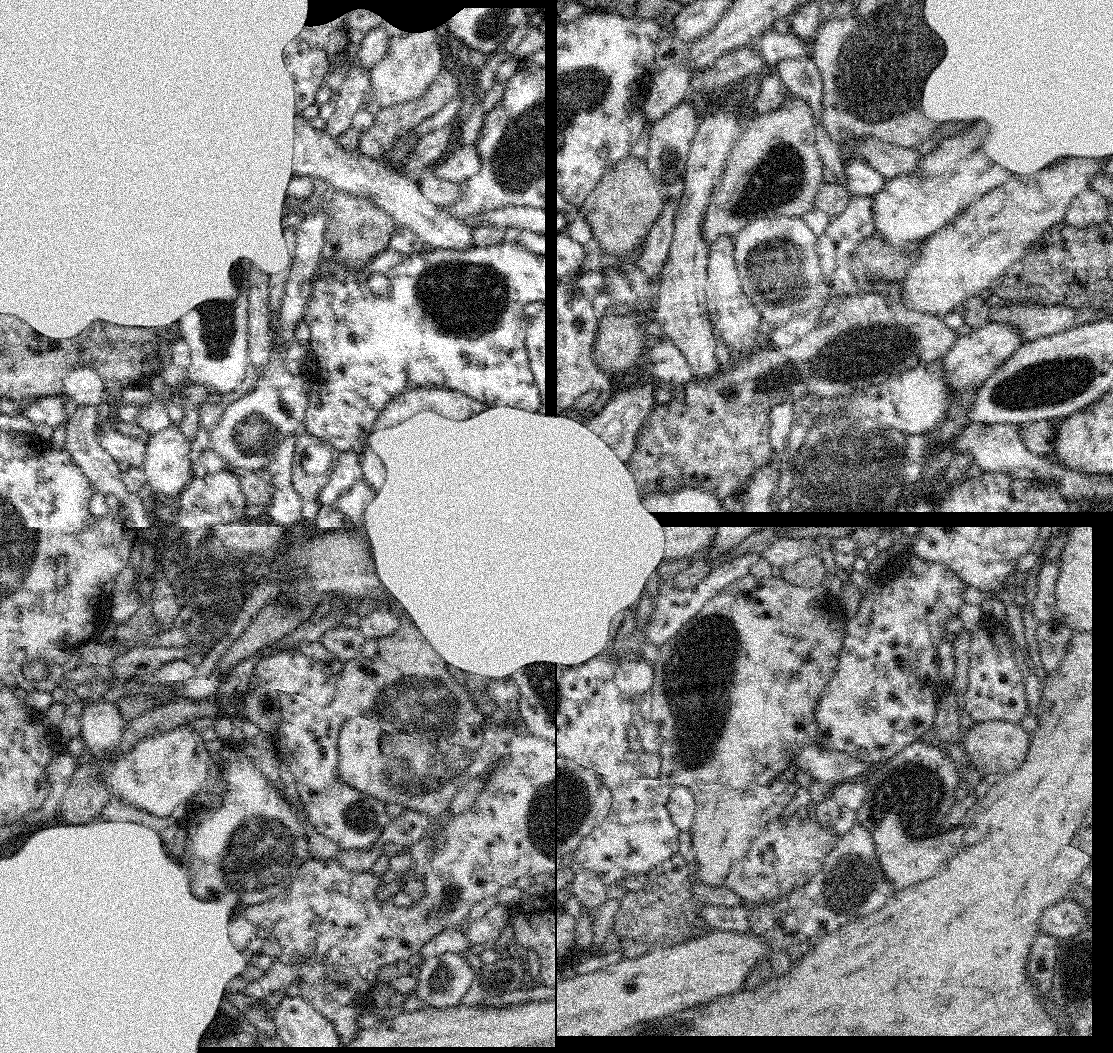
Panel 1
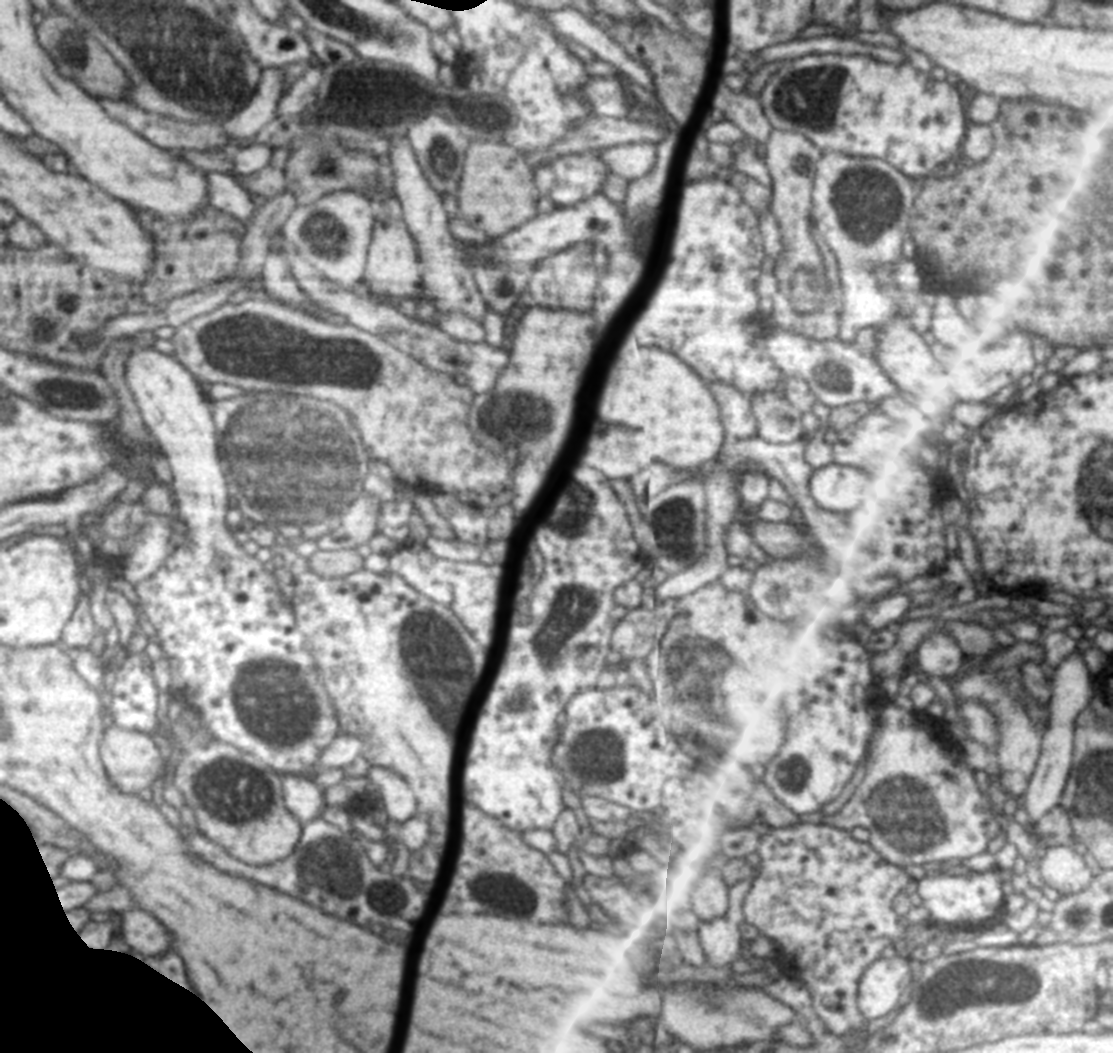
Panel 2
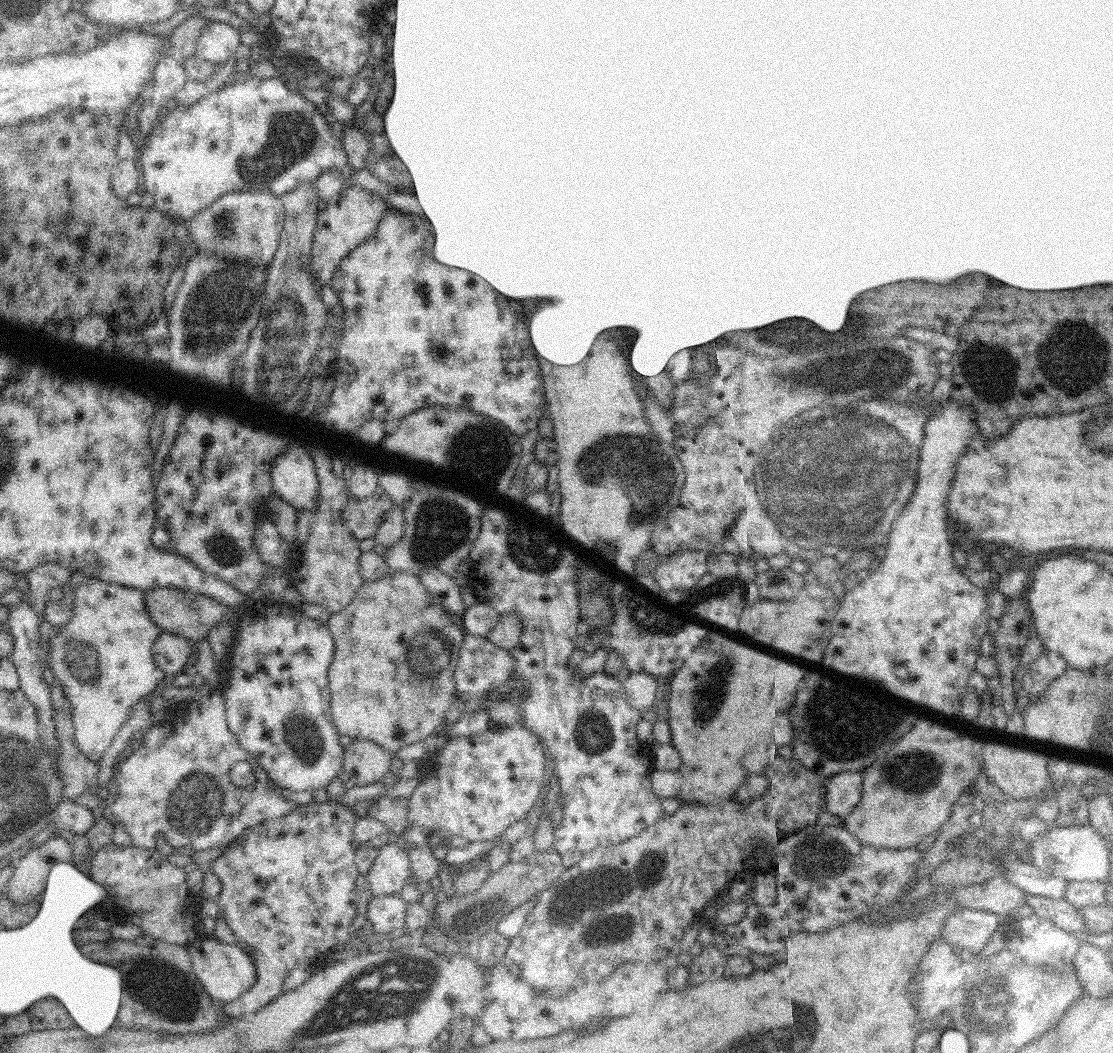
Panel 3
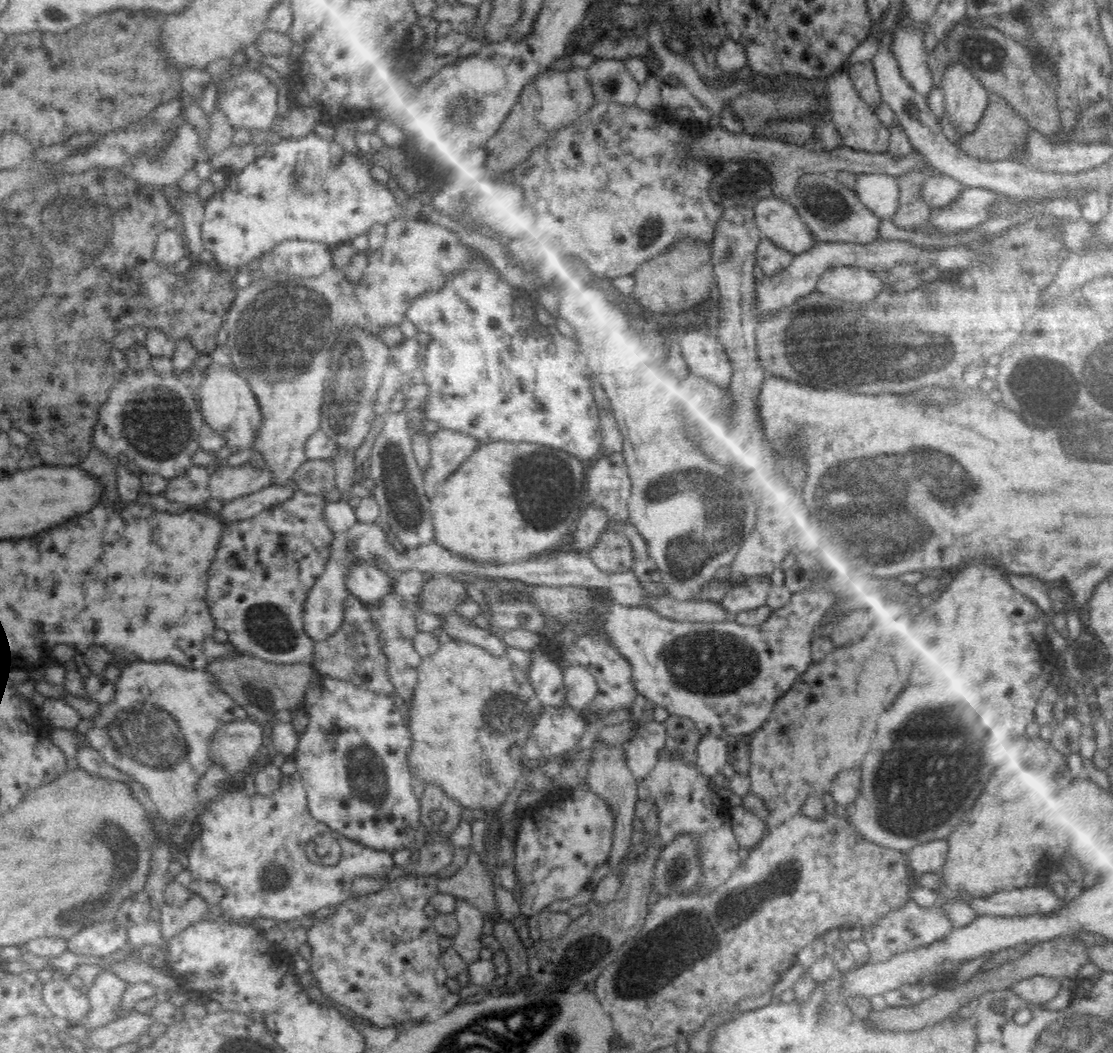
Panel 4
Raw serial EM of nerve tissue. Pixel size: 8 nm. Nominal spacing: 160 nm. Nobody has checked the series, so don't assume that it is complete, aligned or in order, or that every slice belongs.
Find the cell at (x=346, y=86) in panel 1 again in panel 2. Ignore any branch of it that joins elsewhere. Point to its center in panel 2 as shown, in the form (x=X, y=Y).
(x=744, y=111)

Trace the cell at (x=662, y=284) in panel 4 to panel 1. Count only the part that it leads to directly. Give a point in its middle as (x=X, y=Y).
(x=628, y=200)

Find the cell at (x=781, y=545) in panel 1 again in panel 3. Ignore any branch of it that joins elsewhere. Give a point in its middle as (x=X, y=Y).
(x=763, y=533)

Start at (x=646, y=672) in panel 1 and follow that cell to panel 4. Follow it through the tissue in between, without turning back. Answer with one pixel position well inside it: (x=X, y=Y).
(x=712, y=756)

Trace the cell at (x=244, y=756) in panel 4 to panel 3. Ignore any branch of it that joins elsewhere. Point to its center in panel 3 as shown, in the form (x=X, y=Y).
(x=172, y=653)

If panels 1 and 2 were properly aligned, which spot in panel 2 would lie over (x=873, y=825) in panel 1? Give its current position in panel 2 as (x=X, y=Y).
(x=308, y=813)

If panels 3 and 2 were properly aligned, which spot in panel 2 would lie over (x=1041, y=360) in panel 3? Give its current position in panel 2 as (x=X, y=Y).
(x=77, y=339)

